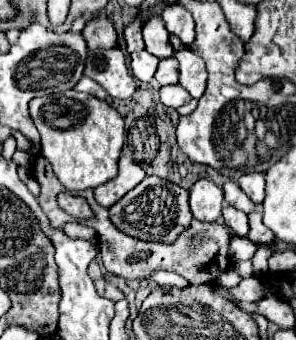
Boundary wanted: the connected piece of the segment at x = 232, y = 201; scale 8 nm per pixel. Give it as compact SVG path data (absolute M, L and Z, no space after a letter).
M228 181L228 183L222 185L222 189L224 189L224 201L226 201L228 205L232 205L232 207L244 211L244 213L250 213L250 211L256 209L256 207L252 205L252 201L248 199L248 195L244 195L244 191L240 189L238 183Z

